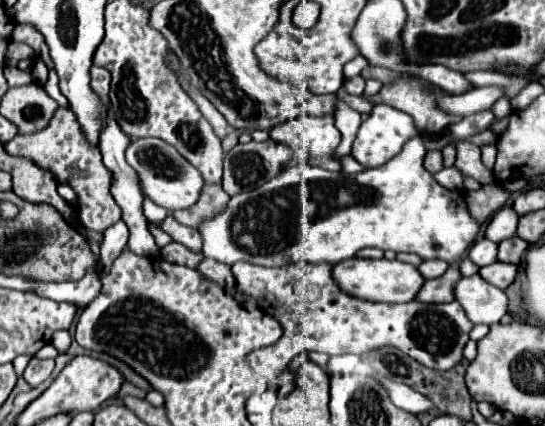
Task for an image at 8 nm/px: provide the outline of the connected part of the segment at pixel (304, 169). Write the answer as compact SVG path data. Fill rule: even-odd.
M420 135L406 141L402 151L382 167L368 169L356 175L332 173L318 165L298 163L284 169L278 177L250 193L234 195L218 217L206 221L200 227L204 239L202 253L222 263L254 261L256 265L278 267L286 261L308 261L308 263L340 263L356 255L364 247L392 249L396 253L418 253L422 259L444 259L446 263L460 261L468 247L474 243L480 225L470 217L462 191L448 191L438 185L432 175L424 169L422 161L426 147Z

